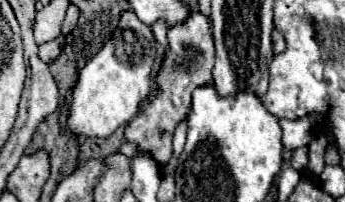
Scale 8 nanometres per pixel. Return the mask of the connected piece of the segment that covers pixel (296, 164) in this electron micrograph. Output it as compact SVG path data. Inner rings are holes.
M307 146L297 148L295 154L293 154L293 158L291 158L291 166L301 172L301 170L307 168L307 162L309 162L309 148Z

